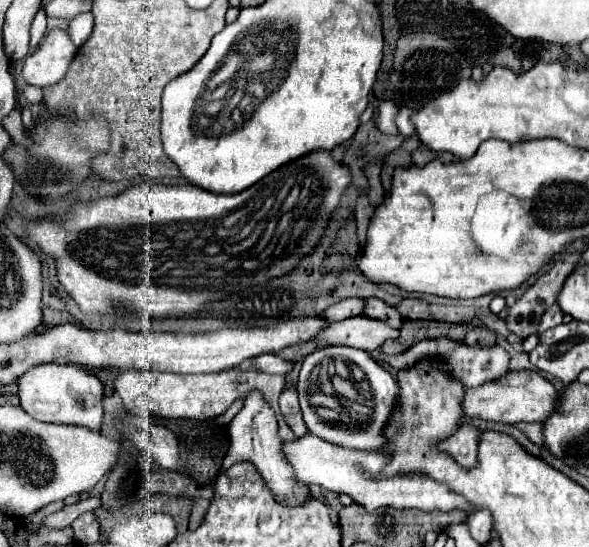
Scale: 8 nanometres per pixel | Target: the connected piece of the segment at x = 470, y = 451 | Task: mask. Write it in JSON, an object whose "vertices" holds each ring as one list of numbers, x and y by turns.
{"vertices":[[463,425,457,435,453,435,443,443,443,449,451,453,459,465,473,467,477,455,477,437,479,437,479,429,473,425]]}

